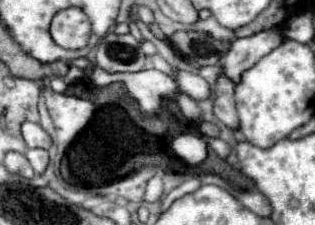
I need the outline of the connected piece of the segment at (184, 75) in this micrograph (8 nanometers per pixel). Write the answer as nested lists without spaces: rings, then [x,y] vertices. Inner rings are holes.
[[[178,71],[177,84],[181,93],[185,93],[195,101],[203,101],[211,97],[210,85],[203,78],[189,71]]]

